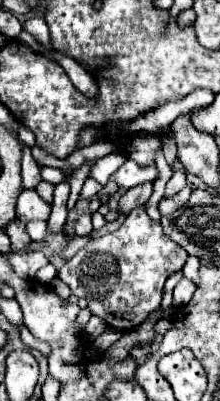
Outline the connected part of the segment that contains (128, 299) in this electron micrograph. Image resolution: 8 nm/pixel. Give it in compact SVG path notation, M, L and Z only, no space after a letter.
M138 207L126 215L118 231L90 241L66 261L60 279L70 285L76 297L86 297L90 311L104 319L108 327L130 331L160 307L168 275L182 269L186 259L186 251L164 235L162 225L152 221L144 207Z

